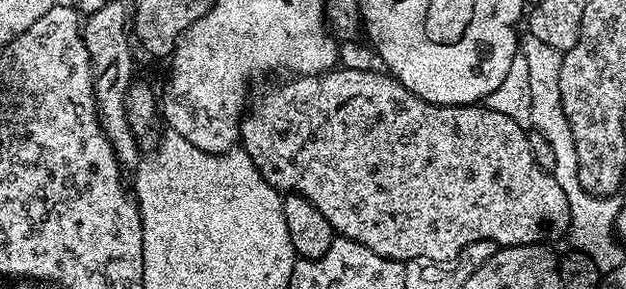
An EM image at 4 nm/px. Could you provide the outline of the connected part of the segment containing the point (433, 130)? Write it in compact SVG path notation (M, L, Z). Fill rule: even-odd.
M336 68L318 77L296 76L287 79L284 85L271 89L259 102L250 106L240 126L241 148L253 159L253 163L261 171L261 175L280 194L294 195L309 199L325 219L335 228L336 234L345 239L353 239L353 243L361 243L361 247L369 247L369 251L377 251L385 259L394 261L415 261L423 257L426 261L451 261L469 243L474 241L494 241L496 246L538 245L551 243L559 236L566 234L571 227L569 219L569 202L561 192L557 179L550 172L543 170L533 159L533 151L529 151L528 130L519 126L498 111L491 110L485 103L474 105L434 105L409 91L397 78L384 71L361 71Z

